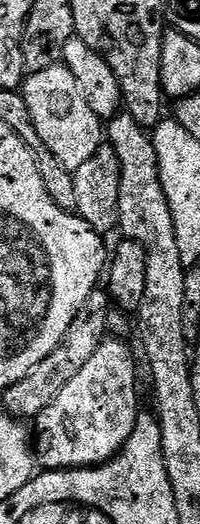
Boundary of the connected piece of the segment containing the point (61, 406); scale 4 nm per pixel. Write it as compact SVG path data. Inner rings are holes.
M107 337L85 362L84 369L37 416L38 436L32 439L37 466L47 471L65 471L109 463L132 437L139 414L134 355L128 344Z

